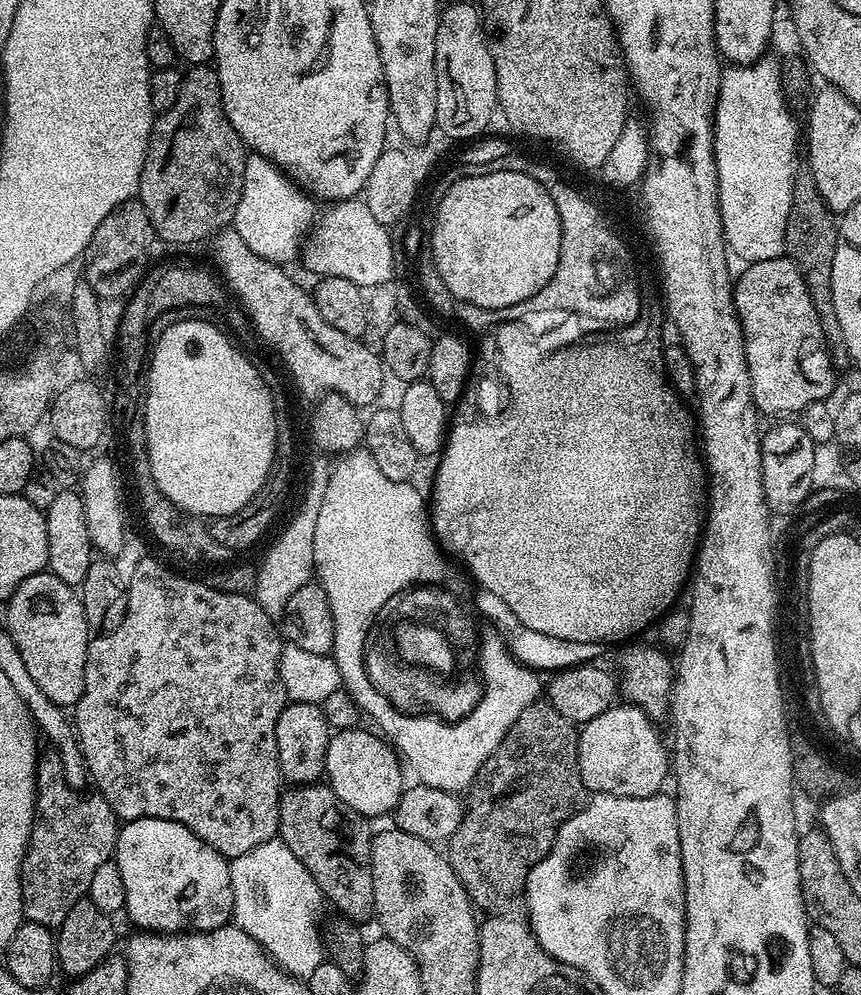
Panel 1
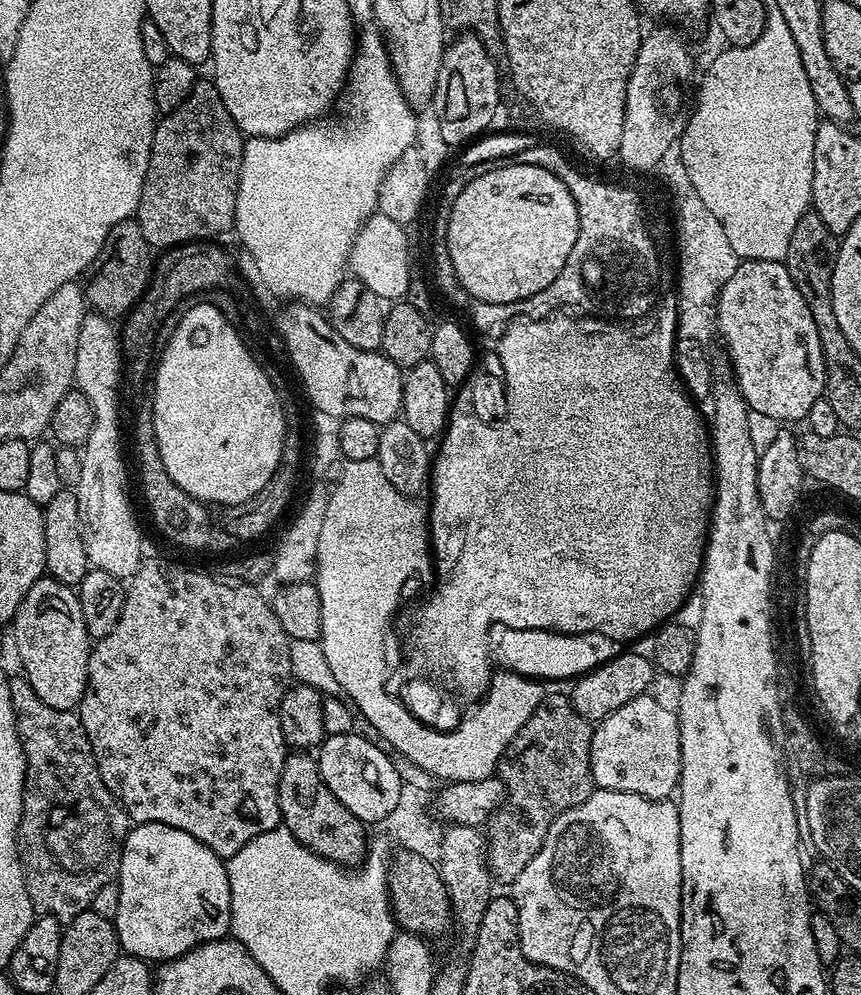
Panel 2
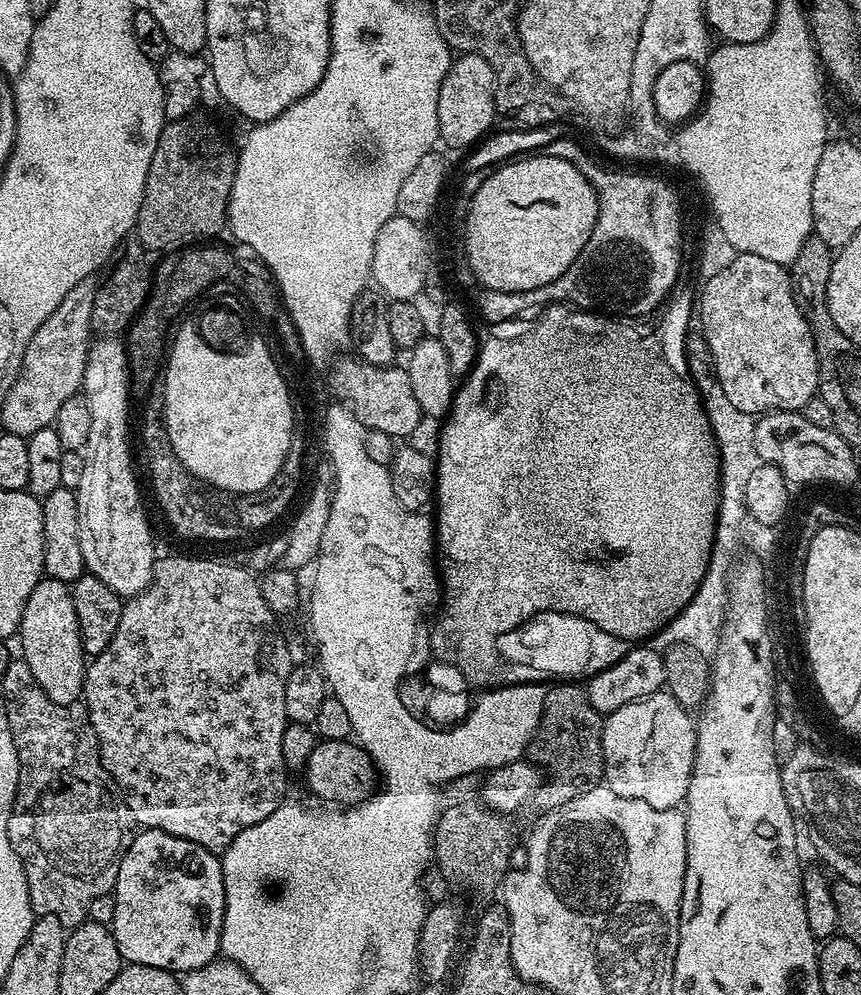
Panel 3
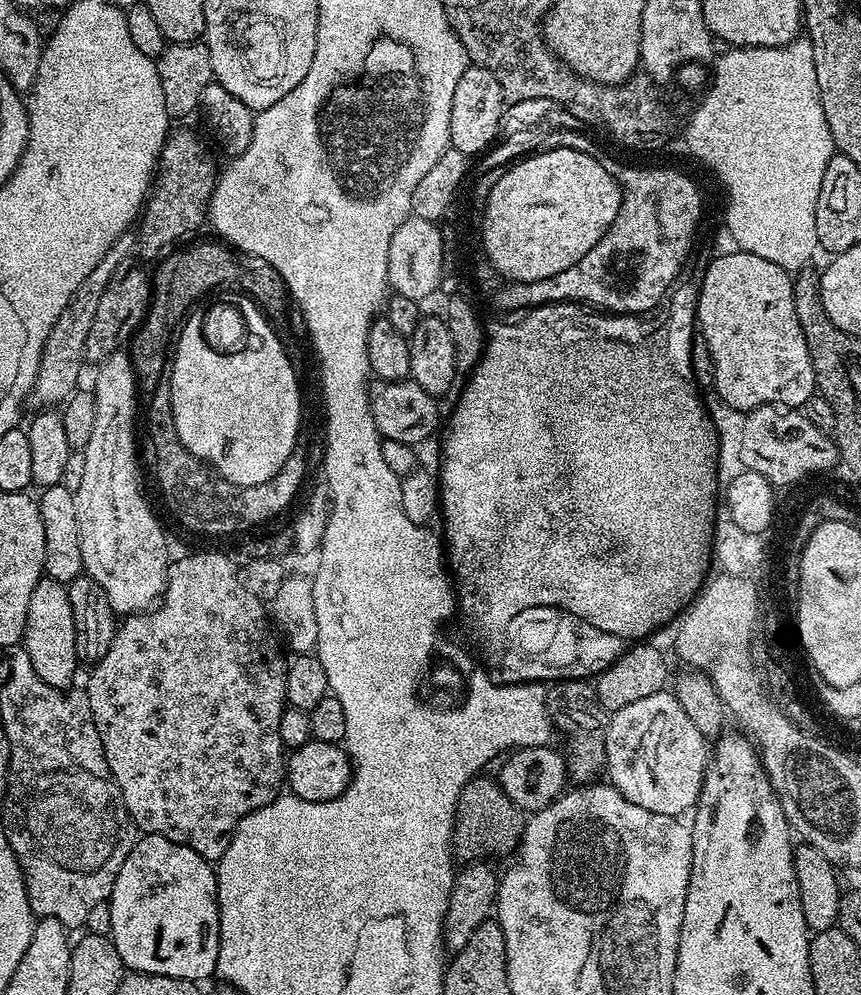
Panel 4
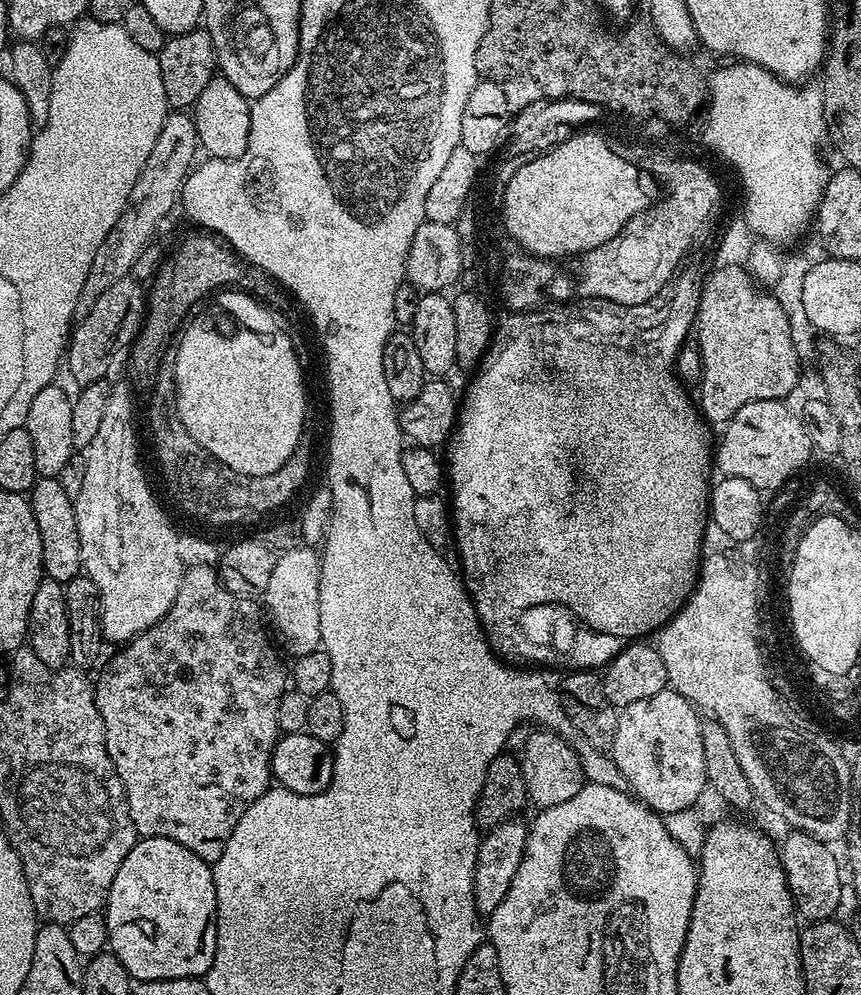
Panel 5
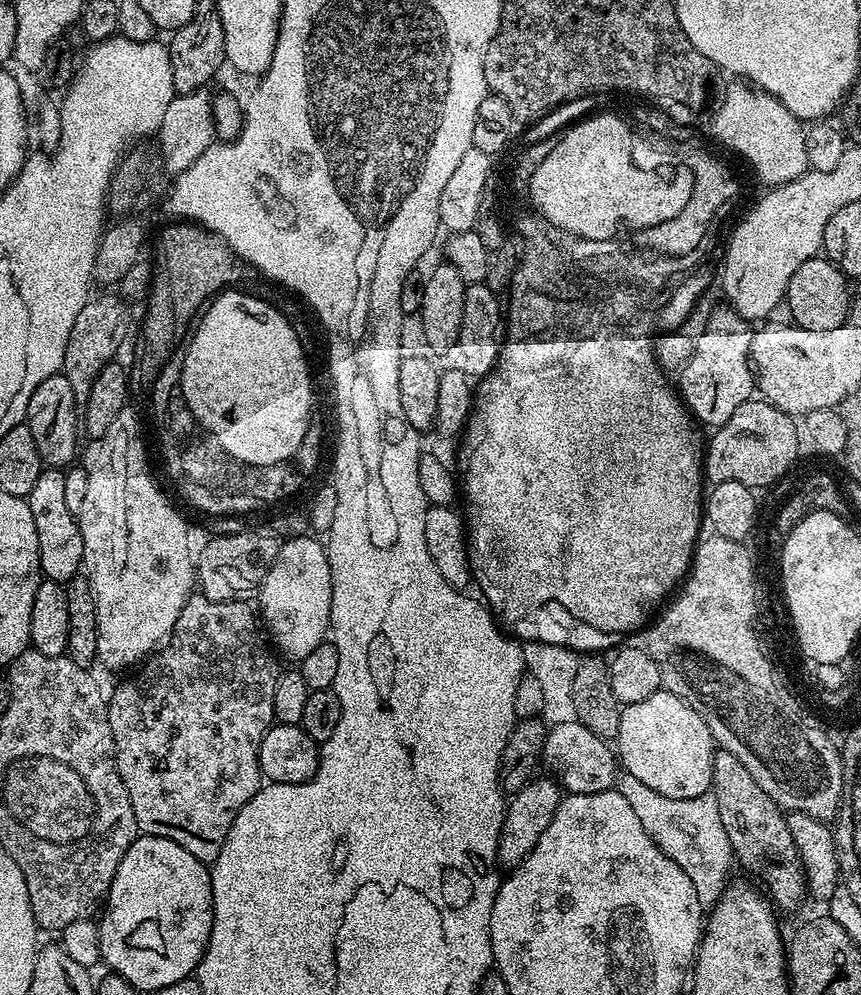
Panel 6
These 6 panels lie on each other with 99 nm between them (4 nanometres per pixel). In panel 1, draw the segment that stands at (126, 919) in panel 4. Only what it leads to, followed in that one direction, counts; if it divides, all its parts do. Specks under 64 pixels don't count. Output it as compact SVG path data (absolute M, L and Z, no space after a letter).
M162 818L127 821L117 831L114 859L126 885L124 912L137 929L161 934L209 932L232 920L229 861L186 826Z

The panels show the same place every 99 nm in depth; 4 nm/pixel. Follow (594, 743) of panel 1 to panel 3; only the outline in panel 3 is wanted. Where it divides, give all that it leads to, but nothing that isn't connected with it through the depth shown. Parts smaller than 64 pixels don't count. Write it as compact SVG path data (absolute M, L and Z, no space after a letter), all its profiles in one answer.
M666 690L607 713L602 734L606 787L622 798L638 798L654 810L679 809L688 799L694 770L697 721L692 716Z

